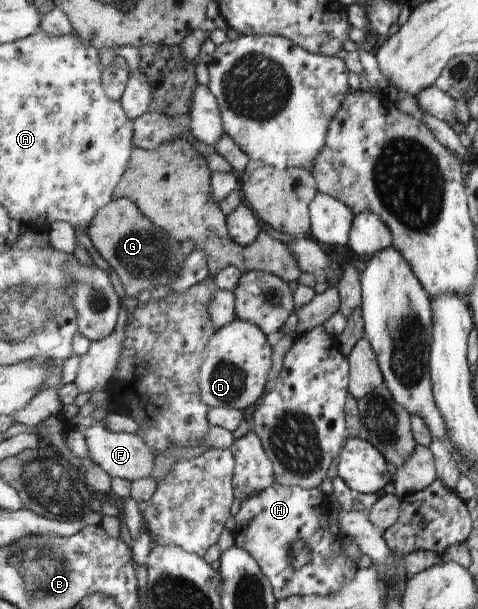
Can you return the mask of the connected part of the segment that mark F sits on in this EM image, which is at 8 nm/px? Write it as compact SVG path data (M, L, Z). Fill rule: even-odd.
M104 421L96 422L82 432L88 445L89 459L96 465L100 465L113 479L121 478L132 482L152 476L155 452L138 435L109 431L105 428Z

